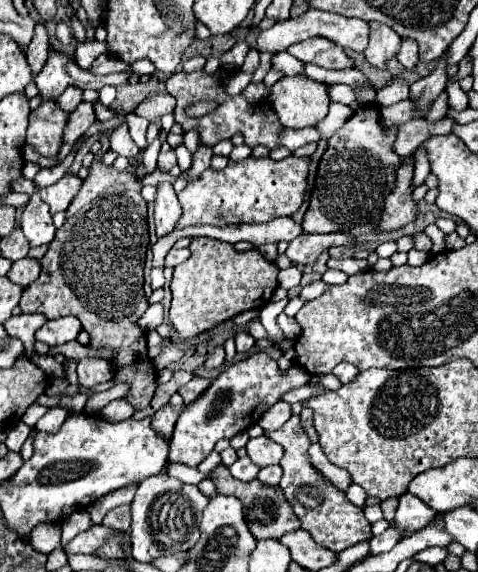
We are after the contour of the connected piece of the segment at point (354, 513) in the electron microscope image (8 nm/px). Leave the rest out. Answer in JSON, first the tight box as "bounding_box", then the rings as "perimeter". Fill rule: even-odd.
{"bounding_box":[266,415,372,553],"perimeter":[[[292,415],[278,431],[266,431],[266,435],[284,447],[284,457],[280,461],[284,475],[282,475],[280,487],[288,503],[292,505],[296,517],[302,521],[302,529],[306,529],[314,537],[314,541],[340,553],[352,547],[354,543],[372,537],[370,523],[364,517],[364,511],[354,503],[350,503],[344,491],[340,491],[336,485],[324,479],[324,475],[310,465],[308,453],[306,453],[310,447],[310,441],[300,425],[298,415]]]}

